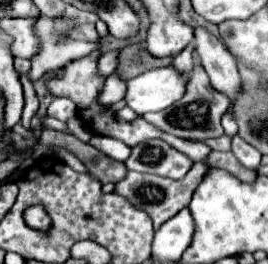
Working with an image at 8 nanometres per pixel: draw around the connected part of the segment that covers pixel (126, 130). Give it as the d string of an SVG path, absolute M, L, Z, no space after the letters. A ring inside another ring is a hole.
M91 52L89 56L83 56L83 58L77 58L77 60L67 62L67 64L61 68L59 74L55 74L53 78L49 78L49 80L45 82L49 94L55 96L55 98L59 98L59 96L71 98L71 100L75 102L77 110L79 110L81 120L83 120L87 126L91 126L93 132L97 132L97 134L101 134L101 136L109 136L109 138L123 140L123 142L129 144L129 146L137 146L137 144L141 144L141 142L145 142L145 140L159 138L159 140L165 140L165 142L167 142L169 146L173 146L175 150L179 150L179 152L183 152L185 156L189 156L193 162L203 162L203 160L207 160L207 156L211 154L211 148L205 146L203 142L177 138L177 136L173 136L173 134L169 134L169 132L165 132L165 130L153 126L151 122L143 120L141 116L137 116L133 122L127 122L127 120L121 120L121 118L117 116L117 112L109 112L109 106L103 106L103 104L97 100L99 94L101 94L101 90L103 90L103 84L105 84L105 76L101 76L99 70L97 70L97 60L99 60L99 56L101 56L99 52Z

